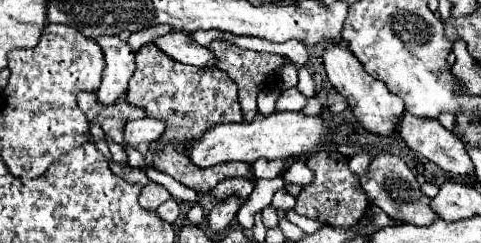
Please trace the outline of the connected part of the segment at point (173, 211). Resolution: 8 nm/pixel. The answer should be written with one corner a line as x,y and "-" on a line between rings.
169,199
169,201
165,201
163,205
159,205
157,215
159,215
163,221
167,221
167,223
175,223
177,217
179,217
179,205
177,205
177,201
175,201
175,199

